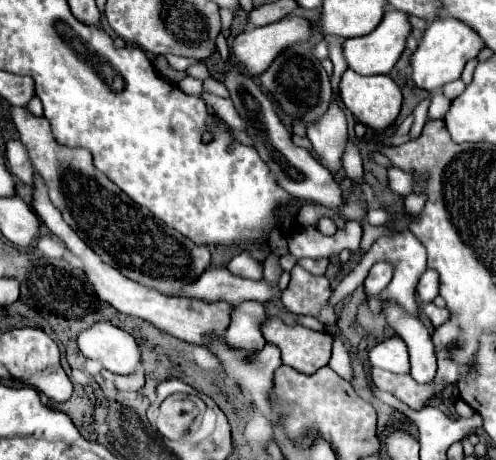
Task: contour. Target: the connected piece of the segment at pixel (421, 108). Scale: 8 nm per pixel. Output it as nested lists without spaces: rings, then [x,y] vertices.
[[[426,98],[426,100],[422,100],[422,102],[414,108],[414,118],[416,118],[416,120],[414,120],[412,128],[410,128],[410,136],[412,136],[412,140],[420,136],[424,124],[426,124],[426,114],[428,114],[428,106],[430,106],[430,102],[432,102],[432,98]]]

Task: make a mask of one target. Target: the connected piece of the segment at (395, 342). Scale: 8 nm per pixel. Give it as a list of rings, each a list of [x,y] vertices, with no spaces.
[[[390,336],[390,338],[378,342],[368,352],[368,362],[374,368],[382,368],[382,370],[396,372],[396,374],[408,374],[408,370],[410,370],[406,344],[398,336]]]

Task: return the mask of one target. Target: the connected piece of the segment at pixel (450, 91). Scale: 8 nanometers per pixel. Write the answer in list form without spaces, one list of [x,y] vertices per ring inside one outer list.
[[[458,79],[454,82],[446,84],[446,86],[444,86],[443,88],[443,93],[447,98],[453,100],[454,98],[462,94],[465,88],[466,85],[464,84],[464,82],[461,79]]]

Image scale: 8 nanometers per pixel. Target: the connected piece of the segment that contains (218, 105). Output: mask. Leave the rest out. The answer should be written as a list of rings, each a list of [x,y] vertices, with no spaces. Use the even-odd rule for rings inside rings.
[[[202,90],[202,94],[200,94],[200,98],[208,104],[208,106],[212,106],[214,110],[216,110],[216,114],[230,126],[230,128],[236,128],[236,130],[244,130],[244,122],[242,122],[242,118],[238,116],[238,112],[236,112],[236,108],[234,108],[234,104],[232,104],[232,100],[224,100],[224,98],[218,98],[218,96],[214,96],[214,94],[210,94],[210,92],[206,92],[206,90]]]

